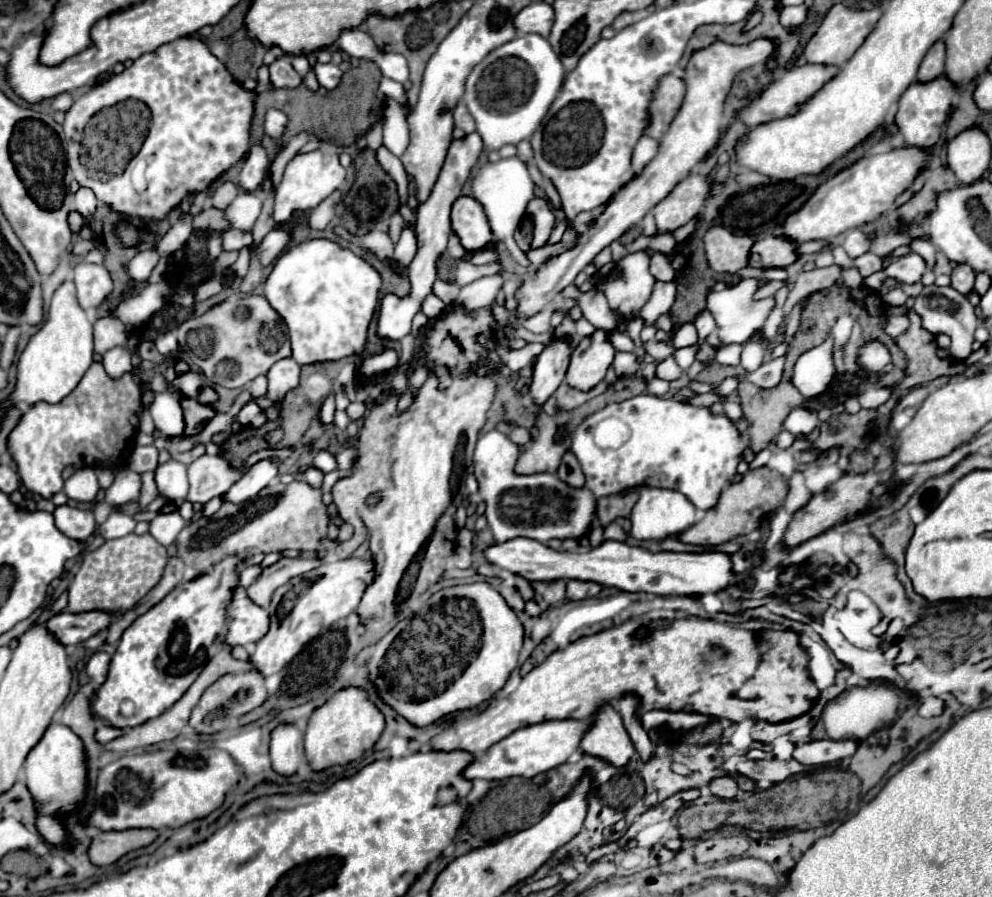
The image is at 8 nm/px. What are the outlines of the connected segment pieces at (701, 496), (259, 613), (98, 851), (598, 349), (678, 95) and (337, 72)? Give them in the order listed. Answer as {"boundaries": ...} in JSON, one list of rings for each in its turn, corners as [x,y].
{"boundaries":[[[[637,395],[623,403],[611,403],[605,409],[593,413],[577,427],[571,445],[571,451],[579,459],[587,477],[585,485],[595,493],[595,497],[613,495],[635,485],[651,485],[681,491],[701,511],[717,505],[719,493],[723,493],[735,475],[743,449],[745,437],[739,435],[737,427],[725,415],[711,415],[707,407],[683,405],[679,401],[655,395]]],[[[243,587],[235,589],[235,597],[229,607],[229,623],[225,633],[227,645],[253,645],[255,641],[263,639],[267,635],[267,625],[271,621],[271,615],[257,607],[245,593]]],[[[125,829],[125,831],[101,831],[93,837],[89,847],[89,859],[93,865],[111,865],[129,851],[151,845],[157,839],[155,829]]],[[[597,329],[593,335],[585,337],[571,353],[567,383],[579,391],[589,391],[603,381],[609,365],[613,363],[615,349],[605,337],[605,331]]],[[[665,75],[659,81],[659,89],[651,103],[651,125],[647,129],[649,137],[661,139],[663,133],[667,133],[671,121],[675,119],[675,113],[679,111],[679,105],[683,105],[683,93],[685,85],[681,77]]],[[[317,63],[317,65],[313,67],[313,71],[315,71],[315,75],[317,75],[319,85],[321,85],[323,89],[327,89],[327,91],[335,89],[335,87],[339,85],[339,81],[341,81],[341,75],[343,75],[341,69],[339,69],[337,65],[333,65],[333,63],[327,63],[327,65]]]]}

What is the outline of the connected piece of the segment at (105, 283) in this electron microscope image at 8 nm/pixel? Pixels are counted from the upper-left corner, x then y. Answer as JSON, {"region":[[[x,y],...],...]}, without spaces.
{"region":[[[81,261],[75,267],[73,281],[77,287],[77,301],[83,309],[99,307],[107,299],[107,295],[113,291],[111,275],[103,265]]]}

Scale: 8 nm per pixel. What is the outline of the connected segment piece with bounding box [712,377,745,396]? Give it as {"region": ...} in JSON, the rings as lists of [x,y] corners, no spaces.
{"region":[[[731,377],[727,378],[717,386],[717,389],[714,389],[712,393],[716,394],[717,396],[728,396],[731,392],[737,389],[738,384],[745,378],[742,377]]]}

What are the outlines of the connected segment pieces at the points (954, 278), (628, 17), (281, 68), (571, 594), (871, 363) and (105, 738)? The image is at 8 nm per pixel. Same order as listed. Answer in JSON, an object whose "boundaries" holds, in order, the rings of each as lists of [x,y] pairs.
{"boundaries":[[[[957,265],[951,273],[951,287],[963,295],[969,295],[973,291],[975,273],[969,265]]],[[[625,11],[625,13],[621,13],[621,15],[613,21],[613,29],[619,31],[619,29],[623,29],[623,27],[635,23],[637,19],[639,19],[639,13],[629,13],[629,11]]],[[[271,65],[269,67],[269,73],[271,73],[271,81],[273,85],[279,89],[279,87],[299,87],[301,85],[301,77],[295,73],[295,69],[291,65]]],[[[567,581],[567,599],[569,601],[581,601],[595,597],[601,591],[599,585],[591,585],[585,581]]],[[[871,341],[871,343],[865,343],[859,347],[857,351],[859,355],[859,365],[863,365],[867,371],[883,371],[883,367],[891,361],[891,355],[887,351],[885,345],[881,345],[879,341]]],[[[103,723],[103,725],[99,725],[95,739],[97,739],[99,743],[109,743],[109,741],[117,739],[121,733],[123,733],[121,729],[115,729],[113,725],[105,725],[105,723]]]]}

